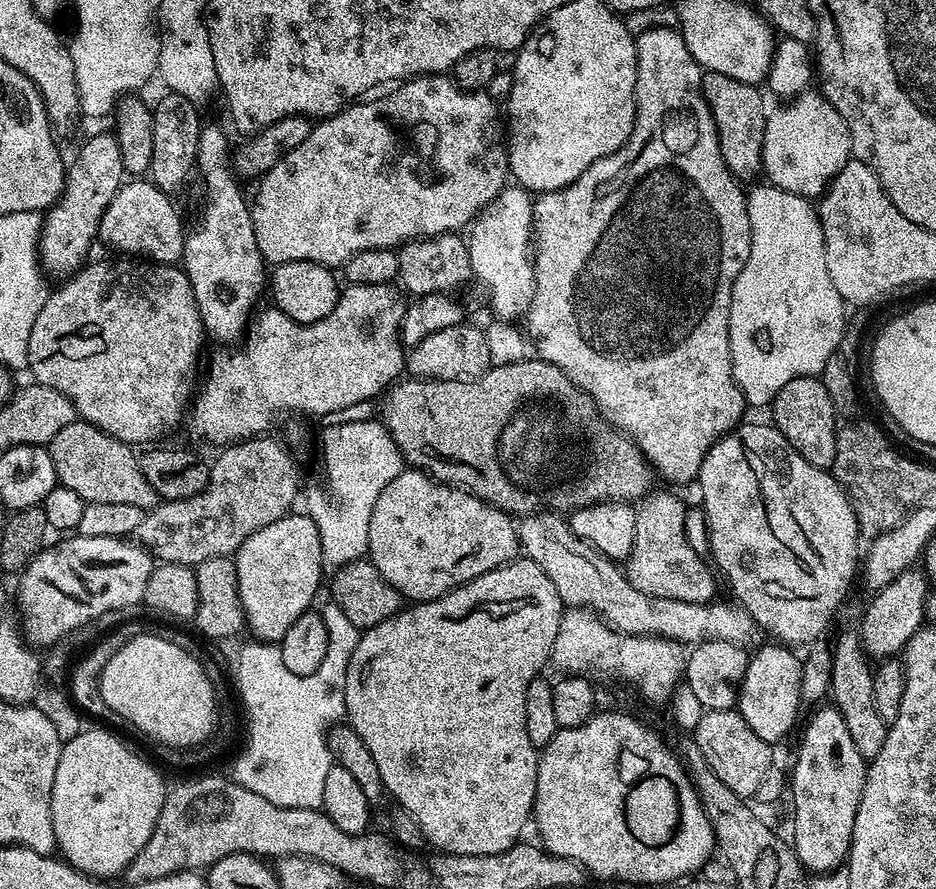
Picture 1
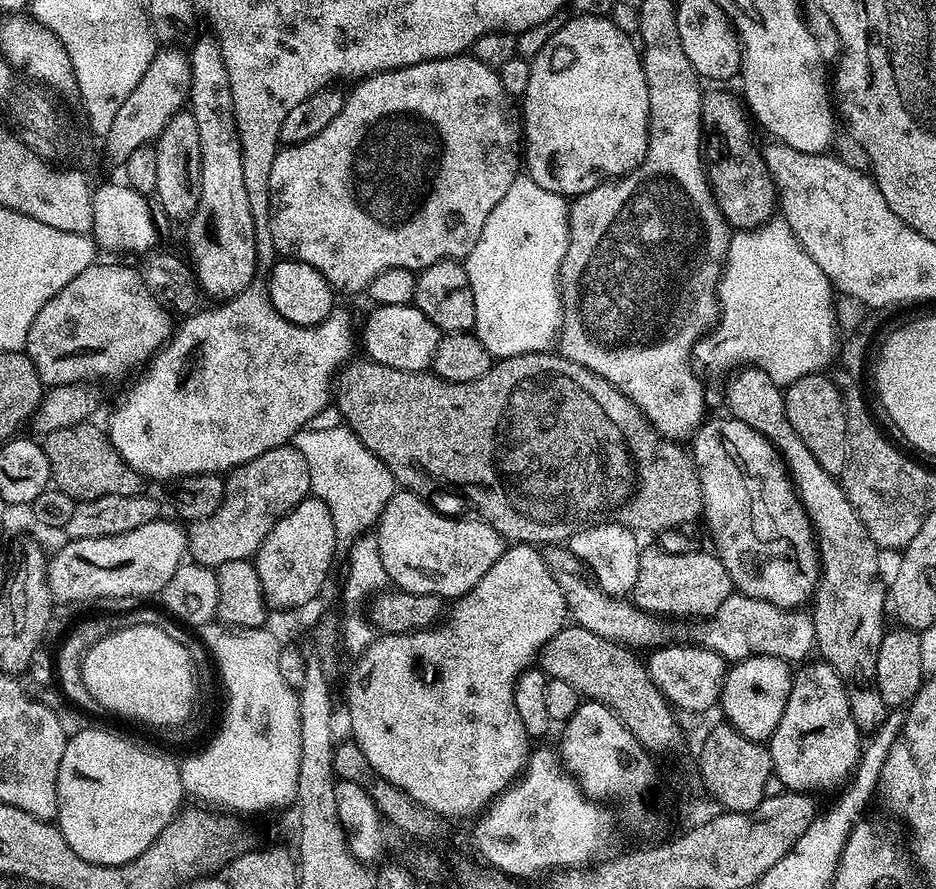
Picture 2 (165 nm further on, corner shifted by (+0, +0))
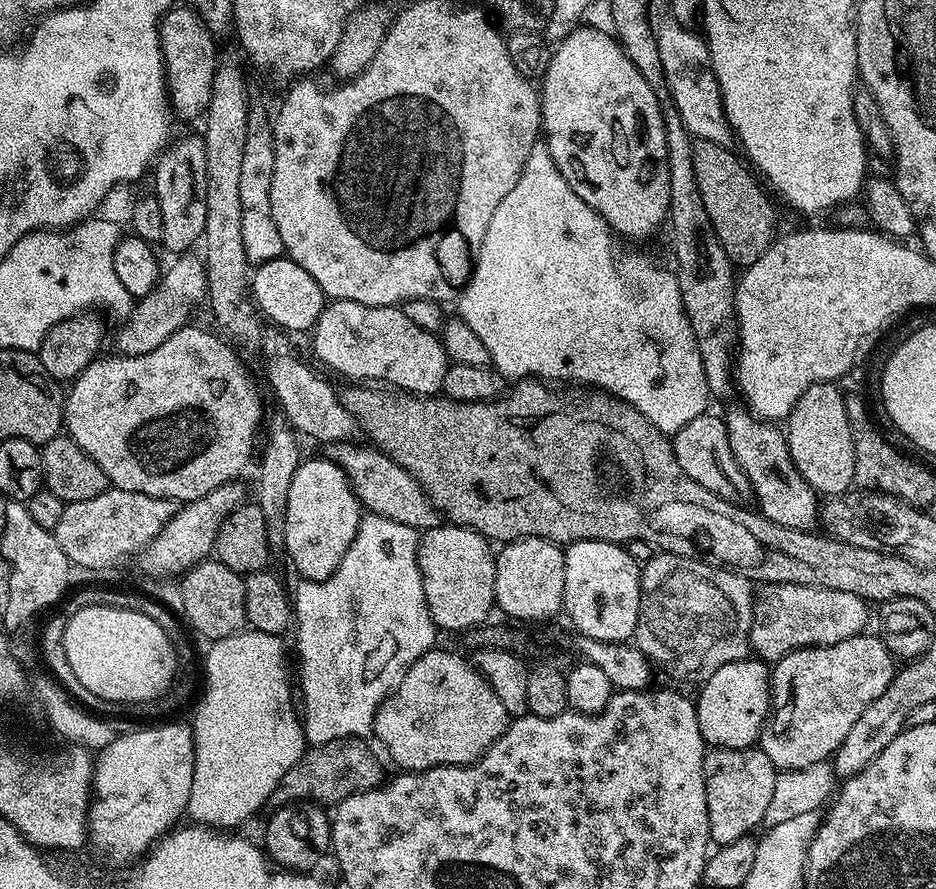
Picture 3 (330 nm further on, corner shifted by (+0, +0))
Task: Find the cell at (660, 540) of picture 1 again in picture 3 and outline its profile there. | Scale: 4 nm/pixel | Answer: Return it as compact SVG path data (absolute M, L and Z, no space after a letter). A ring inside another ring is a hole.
M660 552L654 554L648 560L643 561L640 573L640 609L638 610L638 622L634 633L634 644L644 653L653 665L664 664L664 668L676 680L689 680L690 683L699 685L708 680L714 670L722 670L730 662L749 659L750 645L748 643L748 631L752 625L752 606L754 603L754 592L752 596L753 581L749 577L723 566L713 566L699 558L691 556L676 556L673 552Z

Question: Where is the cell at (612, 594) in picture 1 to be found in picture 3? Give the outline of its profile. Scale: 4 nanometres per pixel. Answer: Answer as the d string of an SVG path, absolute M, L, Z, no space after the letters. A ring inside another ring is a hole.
M773 584L763 589L764 593L759 593L758 599L752 606L752 625L748 631L748 643L751 651L755 653L759 659L765 662L775 662L783 658L786 654L790 654L799 648L813 648L814 646L830 646L834 642L842 642L846 638L854 638L861 635L865 631L864 628L868 624L868 608L869 601L858 598L854 594L846 594L842 590L826 590L825 588L815 588L814 586L802 586L801 584Z

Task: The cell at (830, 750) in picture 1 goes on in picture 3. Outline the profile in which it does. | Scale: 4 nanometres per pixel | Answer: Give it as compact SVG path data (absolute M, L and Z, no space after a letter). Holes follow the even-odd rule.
M868 635L846 638L830 646L799 648L771 665L772 702L768 720L760 731L758 747L776 769L798 770L814 766L814 762L831 761L842 742L846 742L846 734L850 734L850 726L858 722L862 710L866 710L886 686L890 686L898 671L898 660L879 635Z

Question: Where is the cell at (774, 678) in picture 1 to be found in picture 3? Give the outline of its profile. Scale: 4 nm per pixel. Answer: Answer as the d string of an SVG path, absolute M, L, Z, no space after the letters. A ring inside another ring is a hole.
M749 658L730 662L722 666L722 670L714 670L714 674L710 674L710 678L703 681L700 690L700 697L695 697L694 703L698 714L698 730L702 730L705 745L718 748L750 748L759 741L760 731L768 720L772 702L770 668L765 661L759 658Z

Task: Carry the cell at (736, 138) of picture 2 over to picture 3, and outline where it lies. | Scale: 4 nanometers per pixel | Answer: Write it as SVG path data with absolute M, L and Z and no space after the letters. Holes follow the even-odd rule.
M696 140L692 146L694 178L698 178L698 194L702 194L702 206L706 206L706 214L718 242L722 242L722 250L726 250L733 265L747 266L762 258L776 239L776 208L772 205L773 197L753 175L749 165L739 155L736 157L732 150L718 142Z

